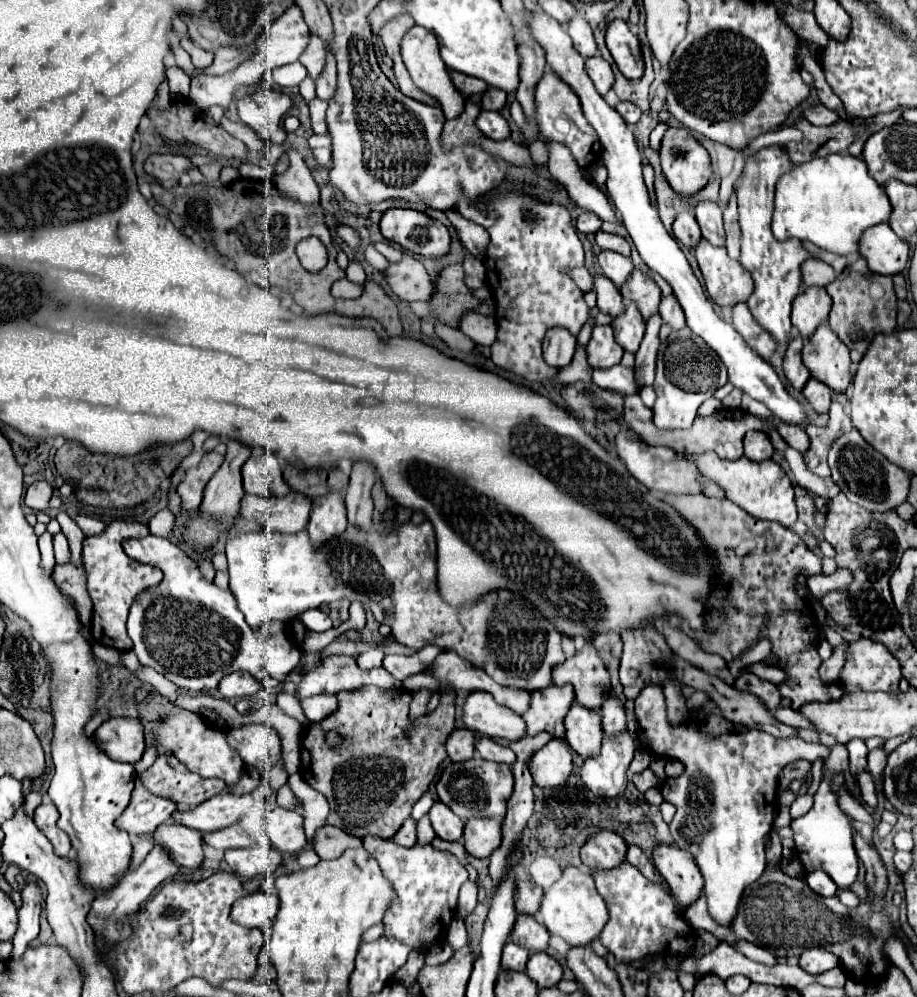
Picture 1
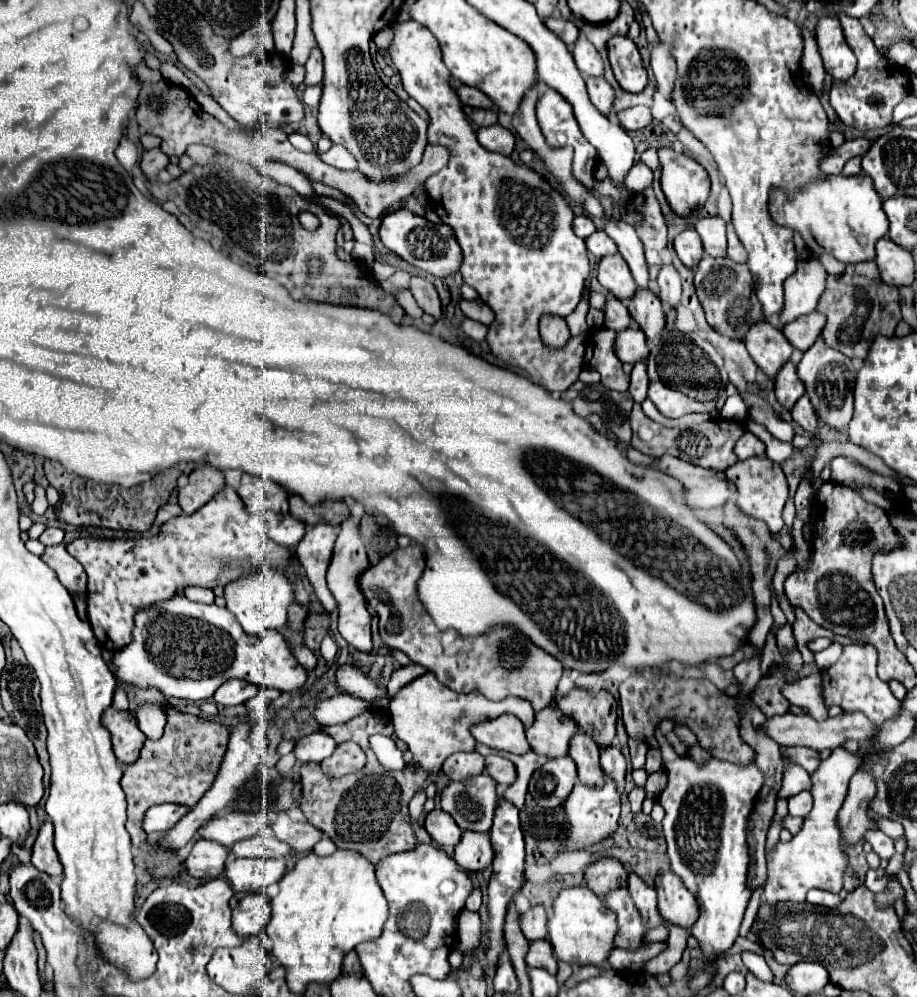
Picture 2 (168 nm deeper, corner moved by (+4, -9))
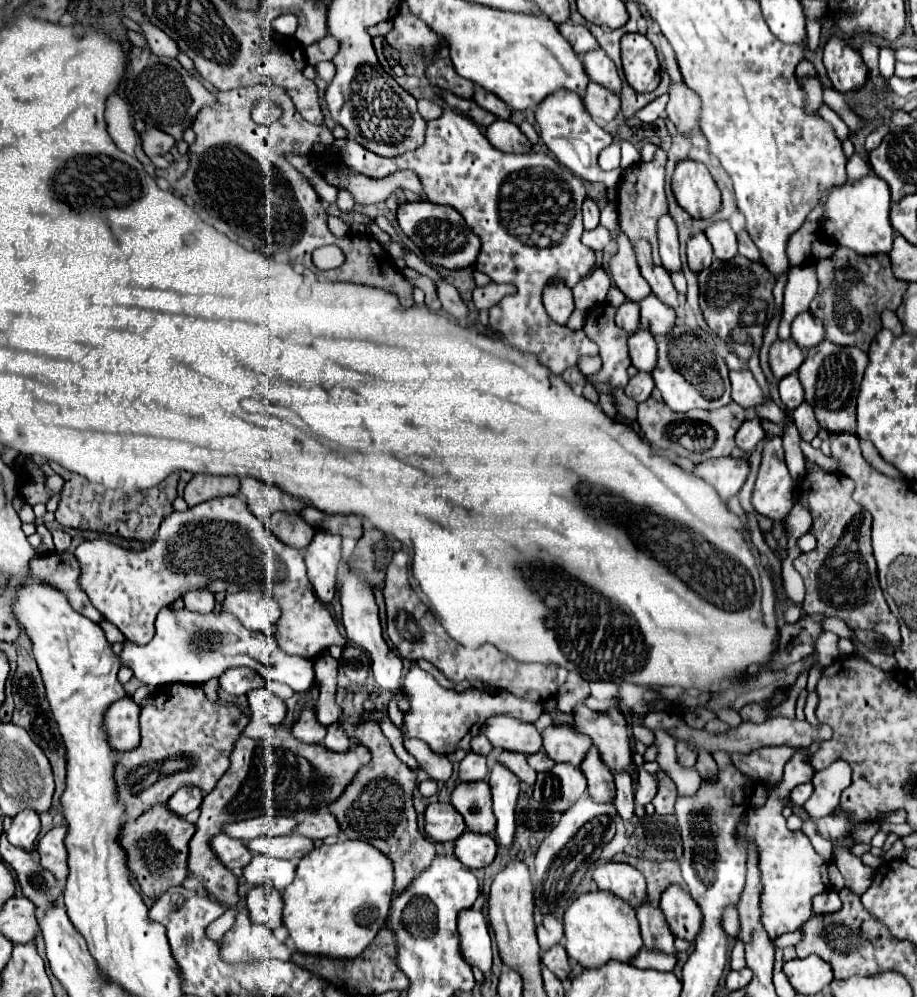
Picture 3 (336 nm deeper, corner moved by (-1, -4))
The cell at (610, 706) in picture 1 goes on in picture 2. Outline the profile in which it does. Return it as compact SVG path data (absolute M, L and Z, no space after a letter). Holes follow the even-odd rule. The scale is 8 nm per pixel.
M616 743L600 747L600 765L604 773L610 773L610 777L614 777L618 787L622 787L624 777L626 777L626 757L622 755Z

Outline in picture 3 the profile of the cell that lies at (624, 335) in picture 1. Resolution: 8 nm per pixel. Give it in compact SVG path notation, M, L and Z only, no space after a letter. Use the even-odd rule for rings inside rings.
M639 330L629 336L629 356L631 364L641 372L653 372L657 364L655 338L647 330Z

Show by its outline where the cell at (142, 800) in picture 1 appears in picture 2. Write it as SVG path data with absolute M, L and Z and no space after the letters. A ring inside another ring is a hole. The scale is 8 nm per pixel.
M164 803L164 805L154 805L144 813L144 821L142 821L142 829L148 835L160 835L166 833L166 829L172 829L178 823L178 817L184 817L190 809L184 805L172 805L172 803Z

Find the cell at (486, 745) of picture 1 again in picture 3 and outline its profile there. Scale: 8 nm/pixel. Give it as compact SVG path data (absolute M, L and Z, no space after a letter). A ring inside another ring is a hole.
M501 752L499 754L499 762L507 764L507 768L511 768L511 772L525 784L535 784L535 770L527 764L527 756L525 754L517 754L517 752Z

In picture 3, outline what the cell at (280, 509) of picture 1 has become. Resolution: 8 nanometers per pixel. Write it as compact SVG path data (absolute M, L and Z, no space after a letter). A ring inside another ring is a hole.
M275 512L267 526L283 544L293 548L307 548L315 536L315 528L311 528L301 516L291 516L285 512Z

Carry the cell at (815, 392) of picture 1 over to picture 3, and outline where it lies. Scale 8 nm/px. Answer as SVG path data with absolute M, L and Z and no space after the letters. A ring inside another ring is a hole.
M803 402L797 410L793 410L793 420L795 420L797 428L799 428L801 440L811 442L811 440L817 436L817 432L819 432L819 424L817 424L817 420L815 420L813 408L811 408L807 402Z

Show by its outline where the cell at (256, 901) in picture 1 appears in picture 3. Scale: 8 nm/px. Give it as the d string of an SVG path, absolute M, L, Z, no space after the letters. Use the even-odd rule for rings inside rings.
M255 886L247 894L247 908L251 922L267 924L267 928L275 930L281 926L281 910L283 898L281 892L271 886Z

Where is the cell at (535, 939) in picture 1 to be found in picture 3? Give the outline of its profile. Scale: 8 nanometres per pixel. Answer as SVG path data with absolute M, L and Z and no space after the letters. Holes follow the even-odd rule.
M561 944L553 946L551 950L547 950L543 954L543 964L555 972L555 976L559 976L561 980L567 980L569 978L569 972L571 972L571 966L569 966L569 956L565 952L565 948Z

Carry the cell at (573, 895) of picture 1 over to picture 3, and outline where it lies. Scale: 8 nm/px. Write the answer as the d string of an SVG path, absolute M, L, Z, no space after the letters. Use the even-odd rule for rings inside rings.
M613 892L581 894L573 904L569 904L563 920L565 920L565 950L569 958L577 960L583 968L599 968L609 960L631 962L635 954L643 948L635 910Z

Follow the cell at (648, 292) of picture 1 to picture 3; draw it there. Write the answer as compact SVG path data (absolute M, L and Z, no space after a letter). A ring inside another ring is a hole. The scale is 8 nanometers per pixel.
M647 296L641 304L641 328L655 338L669 334L675 326L675 310L667 308L657 296Z

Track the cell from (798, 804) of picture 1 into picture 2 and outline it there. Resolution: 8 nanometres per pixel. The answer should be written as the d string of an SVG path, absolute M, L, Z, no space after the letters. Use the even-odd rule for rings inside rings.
M802 791L794 797L788 799L788 813L794 817L806 817L812 809L812 793L810 791Z

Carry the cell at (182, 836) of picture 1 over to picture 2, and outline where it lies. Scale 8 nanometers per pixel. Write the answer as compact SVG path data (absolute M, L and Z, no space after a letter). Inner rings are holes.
M198 839L192 845L190 855L184 861L184 867L190 877L196 879L206 879L206 877L218 877L224 871L224 861L228 857L228 849L222 847L216 841L208 839Z

